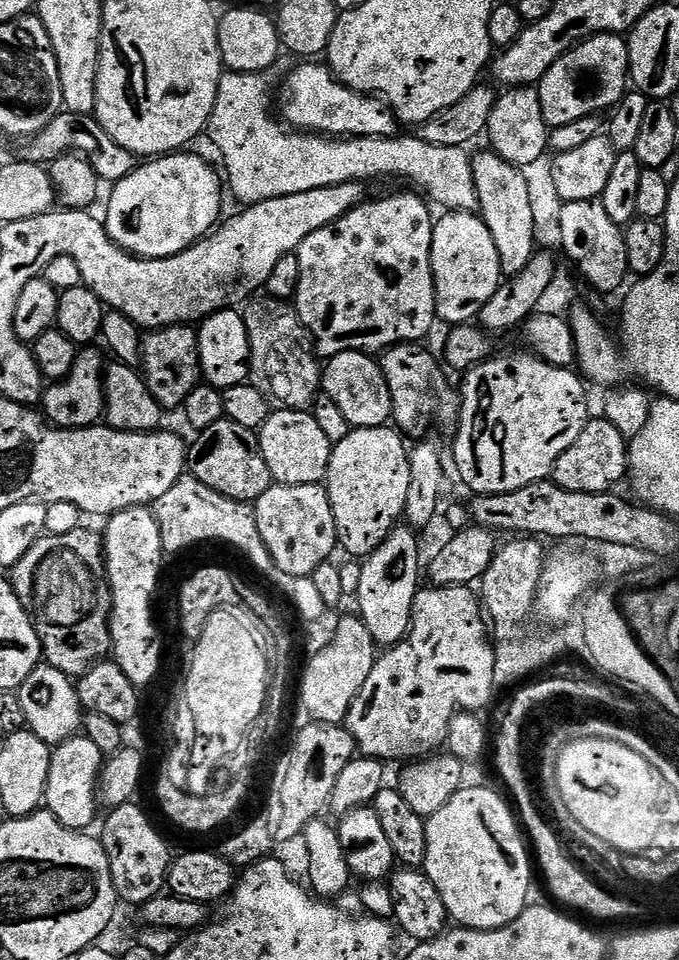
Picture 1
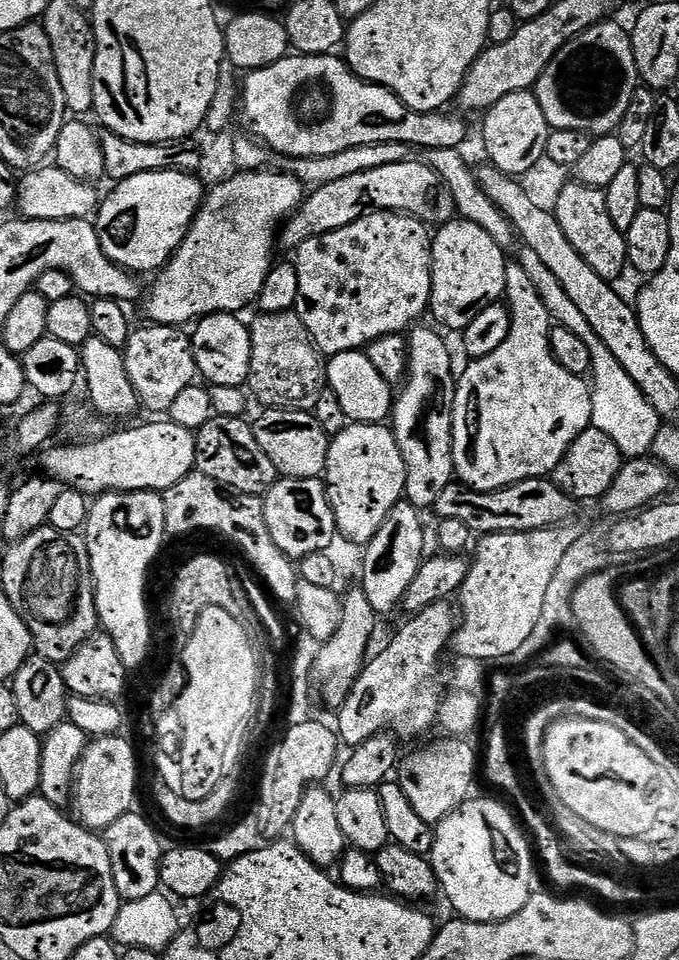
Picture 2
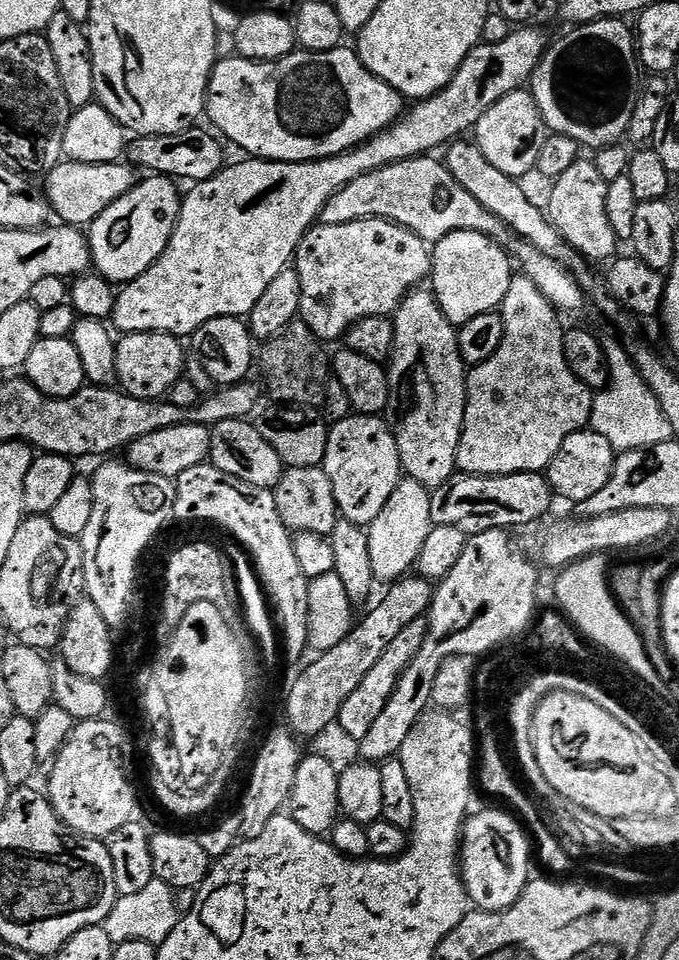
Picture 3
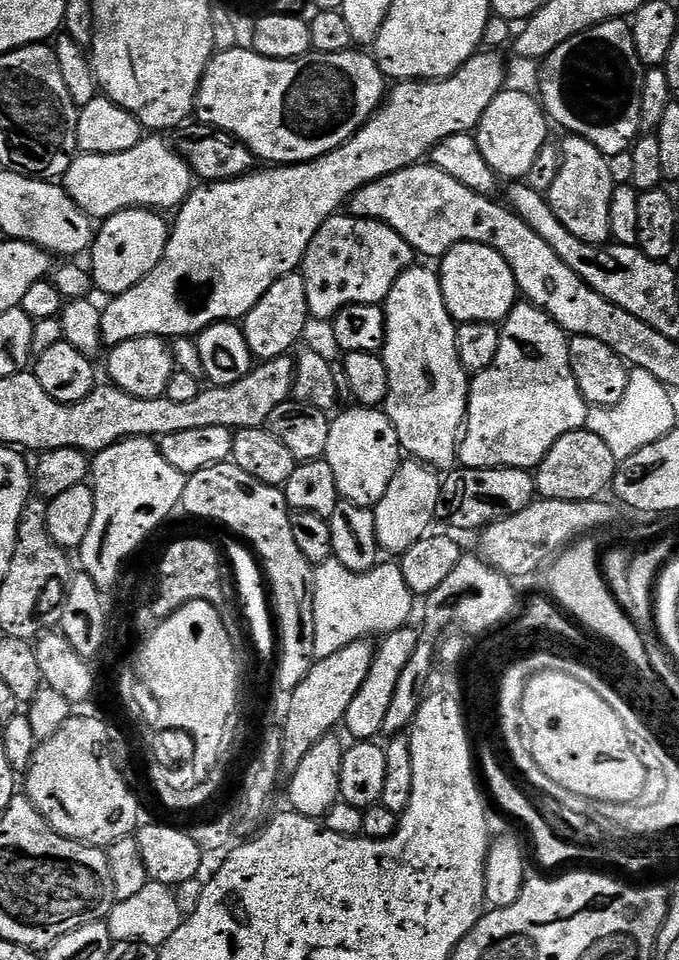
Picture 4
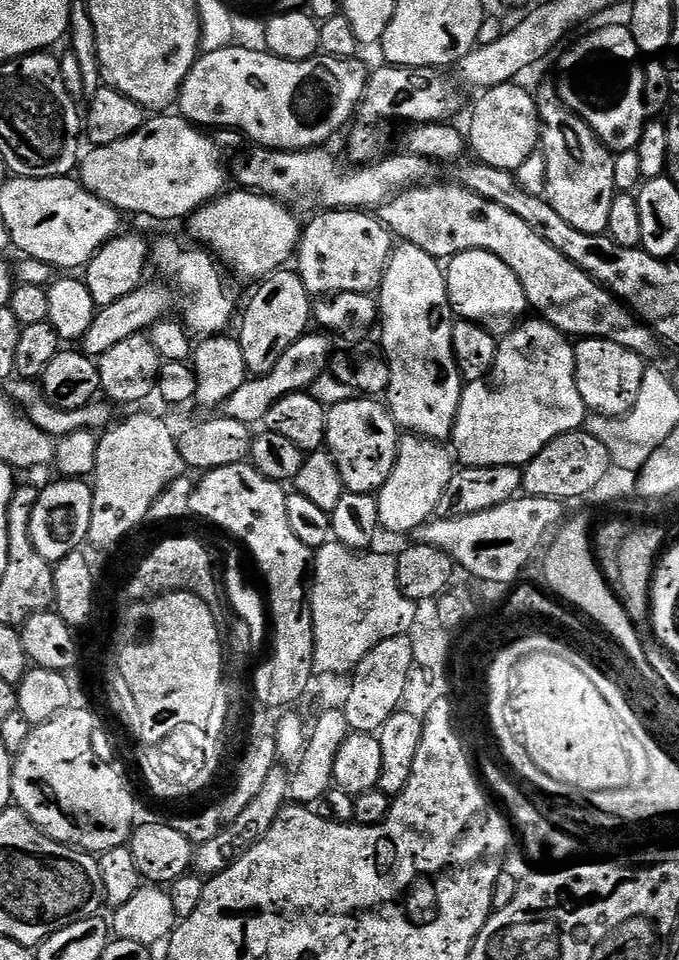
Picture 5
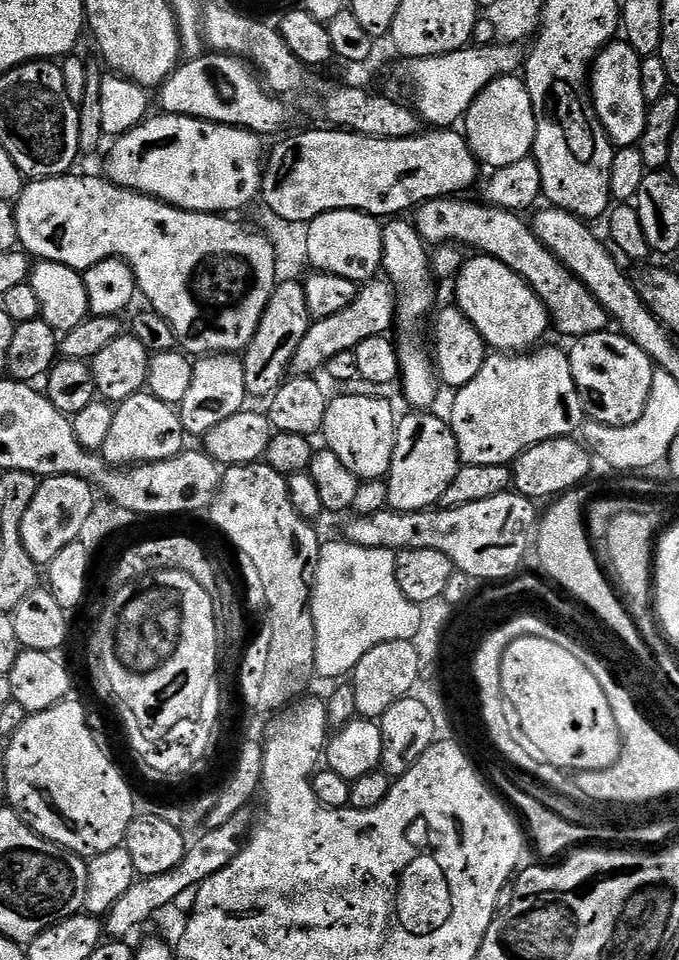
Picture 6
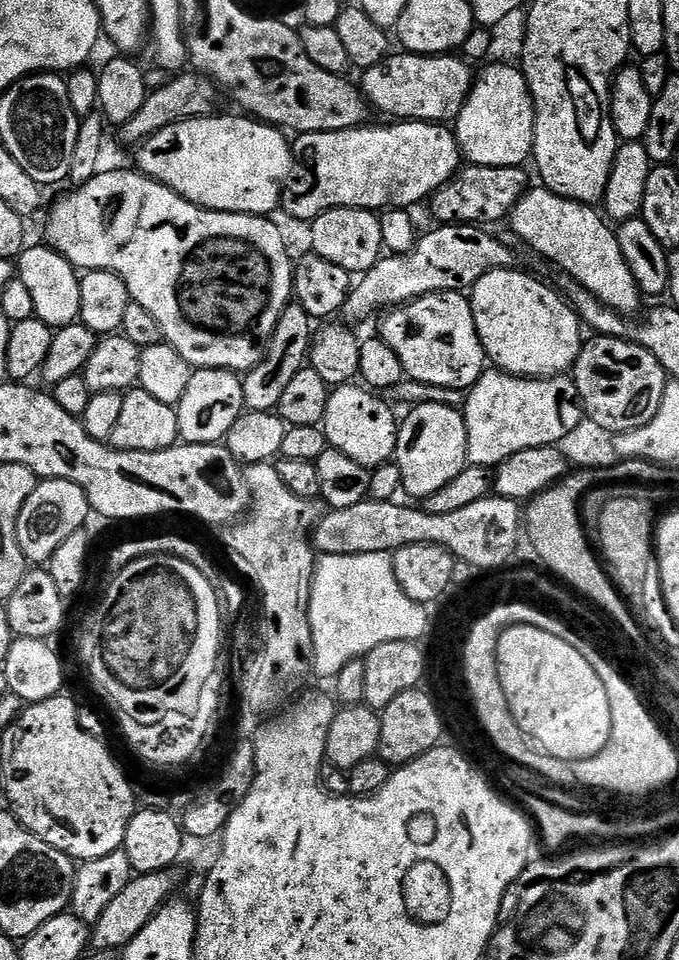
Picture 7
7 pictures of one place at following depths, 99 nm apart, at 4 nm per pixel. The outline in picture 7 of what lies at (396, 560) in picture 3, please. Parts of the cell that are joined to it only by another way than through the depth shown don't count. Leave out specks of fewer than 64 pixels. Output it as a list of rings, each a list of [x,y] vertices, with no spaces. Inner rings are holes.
[[[417,404],[409,412],[412,413],[398,424],[394,463],[402,474],[403,495],[422,502],[430,494],[438,494],[446,482],[458,478],[458,474],[468,467],[466,422],[463,411],[450,405]]]

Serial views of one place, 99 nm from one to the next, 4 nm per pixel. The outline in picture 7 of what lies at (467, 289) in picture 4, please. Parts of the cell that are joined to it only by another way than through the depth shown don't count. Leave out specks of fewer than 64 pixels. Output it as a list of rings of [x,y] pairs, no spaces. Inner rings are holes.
[[[499,268],[487,272],[470,289],[474,322],[484,347],[484,355],[491,363],[492,360],[496,363],[493,365],[499,371],[508,372],[511,376],[543,378],[567,373],[575,365],[578,354],[586,343],[580,316],[551,283],[543,284],[520,271],[516,268]]]

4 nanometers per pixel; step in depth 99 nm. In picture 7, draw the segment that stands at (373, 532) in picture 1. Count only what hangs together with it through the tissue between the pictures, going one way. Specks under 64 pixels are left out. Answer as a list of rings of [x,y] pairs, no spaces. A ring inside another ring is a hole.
[[[356,382],[342,384],[328,393],[322,431],[331,447],[342,450],[348,458],[354,458],[358,466],[366,466],[369,470],[380,468],[396,454],[398,416],[392,412],[395,412],[393,405],[375,391]]]

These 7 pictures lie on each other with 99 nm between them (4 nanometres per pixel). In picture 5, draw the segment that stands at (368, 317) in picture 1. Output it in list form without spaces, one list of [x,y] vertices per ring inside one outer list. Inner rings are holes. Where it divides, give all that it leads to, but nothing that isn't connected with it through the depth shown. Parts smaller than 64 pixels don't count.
[[[324,210],[303,225],[300,233],[300,247],[294,257],[302,282],[309,296],[323,298],[342,292],[375,293],[386,274],[387,264],[391,260],[394,237],[375,215],[364,210]]]

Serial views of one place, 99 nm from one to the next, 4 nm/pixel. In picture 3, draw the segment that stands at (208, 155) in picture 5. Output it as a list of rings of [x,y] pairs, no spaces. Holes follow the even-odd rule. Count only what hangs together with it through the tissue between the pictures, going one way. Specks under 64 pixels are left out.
[[[65,159],[53,172],[47,173],[48,188],[46,195],[53,213],[61,216],[63,223],[68,226],[91,226],[122,194],[129,192],[138,182],[137,173],[131,164],[117,162],[114,164],[83,164]]]

